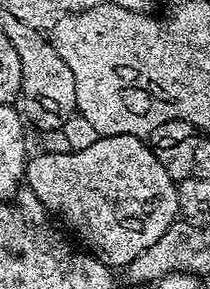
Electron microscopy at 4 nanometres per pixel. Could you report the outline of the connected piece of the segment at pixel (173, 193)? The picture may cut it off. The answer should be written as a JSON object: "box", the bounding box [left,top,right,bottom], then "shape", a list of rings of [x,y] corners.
{"box":[23,134,180,268],"shape":[[[109,134],[97,136],[94,144],[90,144],[90,148],[82,148],[81,150],[71,150],[68,154],[45,154],[36,152],[27,159],[27,166],[24,172],[23,181],[26,183],[27,189],[34,192],[34,196],[38,196],[38,200],[49,212],[53,219],[65,222],[63,225],[69,231],[73,230],[78,237],[84,238],[83,245],[87,247],[91,254],[100,262],[109,268],[117,268],[116,266],[128,266],[132,261],[143,259],[146,248],[150,248],[150,244],[158,241],[158,236],[162,236],[162,232],[166,232],[166,228],[170,228],[170,224],[177,221],[180,209],[178,208],[178,192],[176,191],[176,183],[166,172],[166,168],[162,168],[162,164],[158,160],[158,156],[154,156],[151,145],[145,139],[135,138],[134,136],[110,136]]]}

